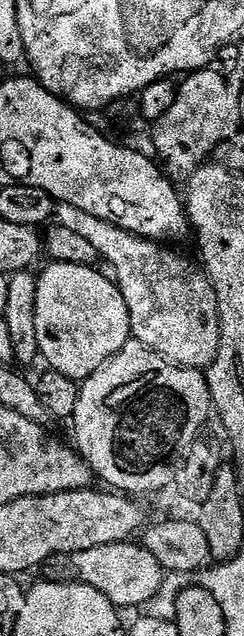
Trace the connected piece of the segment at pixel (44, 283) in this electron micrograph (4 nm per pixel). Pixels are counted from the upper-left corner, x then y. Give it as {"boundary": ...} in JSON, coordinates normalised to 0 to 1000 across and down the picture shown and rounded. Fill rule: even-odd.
{"boundary":[[[201,414],[201,421],[148,440],[148,467],[131,472],[131,516],[148,520],[148,541],[164,546],[164,553],[180,558],[180,566],[197,571],[193,577],[217,585],[262,590],[307,601],[340,601],[361,596],[369,588],[385,588],[426,571],[467,557],[484,557],[533,538],[541,514],[533,513],[525,489],[516,487],[508,470],[492,462],[492,454],[439,432],[422,434],[410,428],[389,428],[377,421],[357,421],[357,414],[332,415],[246,415]]]}

